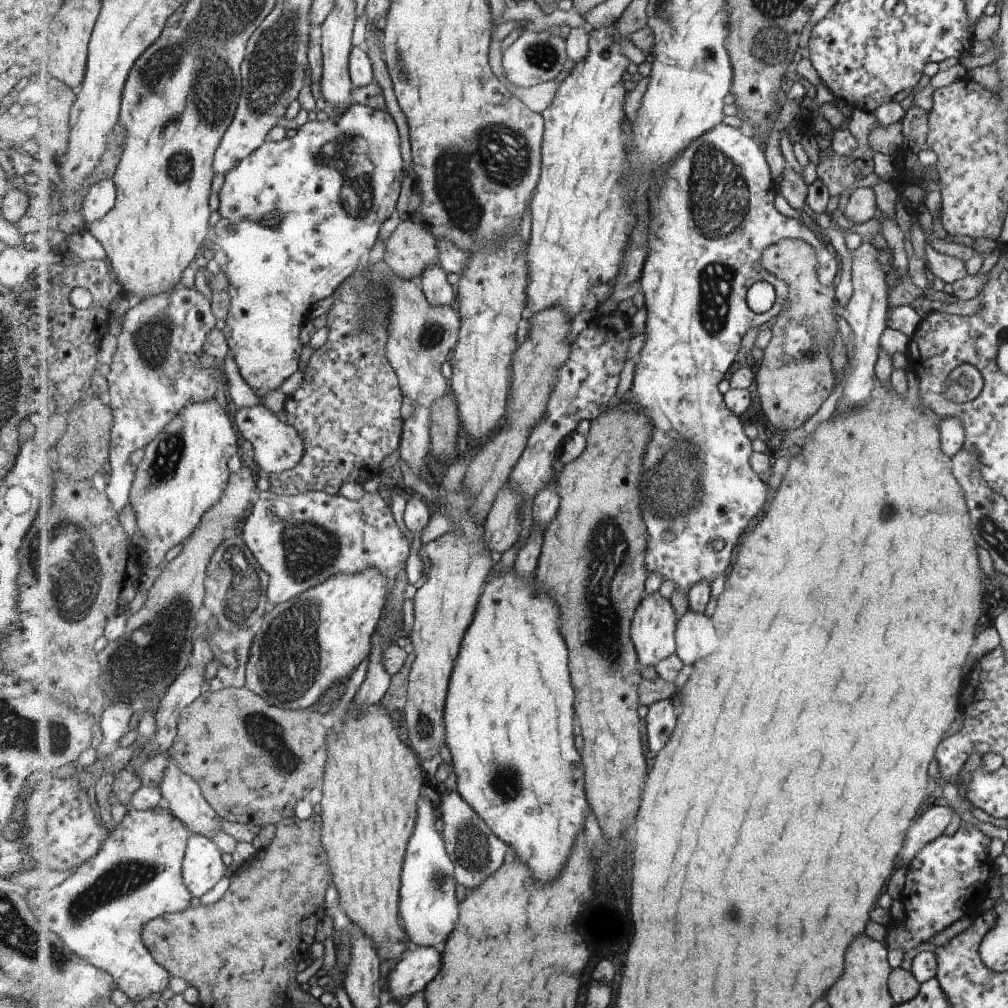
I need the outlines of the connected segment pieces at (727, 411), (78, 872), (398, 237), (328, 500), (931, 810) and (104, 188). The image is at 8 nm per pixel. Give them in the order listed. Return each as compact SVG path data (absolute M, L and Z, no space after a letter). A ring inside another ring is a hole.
M718 124L713 130L703 134L701 138L690 144L687 150L681 152L681 156L677 160L667 164L665 174L663 174L663 184L661 186L653 186L650 197L651 211L650 214L650 234L649 234L649 250L650 256L647 258L646 266L643 269L640 284L642 292L645 296L645 307L647 310L647 321L645 322L646 343L640 350L638 362L636 364L636 374L630 390L625 392L625 397L629 398L633 404L637 404L643 412L647 412L653 420L655 426L655 438L651 440L651 446L647 448L647 462L645 462L645 470L647 470L647 480L642 485L647 492L644 492L644 520L647 524L650 541L647 547L647 569L648 573L659 572L663 576L663 580L675 580L677 589L689 593L691 586L695 586L701 580L713 582L719 574L727 575L733 564L733 554L735 554L735 546L742 541L745 532L749 530L749 526L753 522L757 522L761 518L761 513L765 510L771 501L773 491L766 482L763 482L758 471L751 466L751 456L755 452L751 438L745 434L745 426L743 421L739 420L738 415L727 406L724 400L724 394L719 390L719 384L723 382L723 378L727 376L729 368L737 361L739 350L741 350L741 342L743 336L751 330L757 328L769 320L773 320L779 315L785 306L785 300L790 296L790 287L787 282L781 278L771 274L765 266L763 266L763 253L769 246L779 244L782 240L801 239L807 244L811 244L815 248L817 254L817 262L819 262L819 280L825 286L831 286L835 274L840 273L840 260L827 242L821 242L807 226L800 220L785 216L777 210L775 202L777 200L777 187L773 187L773 178L771 178L771 168L767 164L765 152L762 146L759 146L757 139L746 133L742 128L734 128L727 124ZM767 281L775 287L777 300L771 310L764 313L753 312L747 306L748 290L755 282ZM674 533L674 539L665 542L663 538L667 538L667 534ZM711 542L719 544L719 547L711 548Z
M165 804L153 810L126 812L95 856L63 877L36 880L24 886L24 899L35 922L40 926L45 924L41 929L53 929L63 940L67 940L67 946L77 952L77 956L109 972L119 990L133 1002L141 1002L151 994L163 992L169 986L172 975L153 960L149 948L143 950L144 934L133 932L141 932L141 928L150 920L165 913L183 912L191 908L189 904L193 894L183 878L183 860L191 834L191 830L175 818Z
M403 220L385 241L383 260L399 278L420 278L426 268L439 263L439 247L434 234L419 221Z
M270 488L257 492L250 513L243 519L241 534L269 575L268 600L273 607L301 596L337 574L357 574L371 568L379 568L381 574L387 576L390 594L393 594L399 574L403 570L407 571L411 542L399 528L389 506L378 492L366 492L361 500L351 500L342 493L329 494L321 490L311 490L295 496L278 495Z
M927 806L924 813L907 829L906 844L899 853L901 865L906 866L914 854L935 837L941 835L951 821L953 810L947 806Z
M103 179L96 182L84 197L84 216L87 226L105 218L116 208L118 188L114 179Z

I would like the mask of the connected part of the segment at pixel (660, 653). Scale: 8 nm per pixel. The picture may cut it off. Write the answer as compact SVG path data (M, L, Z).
M660 589L647 594L639 604L634 621L631 624L631 638L633 638L638 650L641 668L644 666L656 667L658 662L676 653L678 649L676 643L677 629L677 614L675 614L675 608L673 608L669 597L665 597Z

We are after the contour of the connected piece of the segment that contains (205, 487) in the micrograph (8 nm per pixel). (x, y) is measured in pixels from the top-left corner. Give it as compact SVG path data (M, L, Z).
M215 399L207 400L207 402L195 402L195 404L186 406L186 408L183 409L177 417L175 417L175 420L167 426L166 430L163 430L158 437L155 437L155 440L153 440L149 446L146 446L142 461L136 466L137 474L130 492L130 504L132 505L134 516L136 517L138 531L146 538L147 541L145 553L147 554L148 568L155 569L160 563L163 564L165 556L167 556L167 552L169 552L173 546L183 544L183 542L185 542L191 534L194 534L195 529L199 526L199 522L201 522L203 517L207 515L207 512L211 509L211 506L215 506L215 504L221 500L223 492L225 492L227 484L229 484L231 478L231 472L229 472L229 462L231 462L231 458L238 456L237 454L239 454L240 446L239 436L237 436L235 426L233 426L233 421L235 421L232 417L233 408L230 404L227 407L228 408L226 410L223 410L224 408L222 408L219 405L219 402Z

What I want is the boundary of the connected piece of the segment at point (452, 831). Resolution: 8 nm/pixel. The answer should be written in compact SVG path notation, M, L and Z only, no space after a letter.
M445 789L445 792L440 795L439 810L441 822L443 822L443 840L446 842L451 860L455 864L455 878L467 890L481 886L489 876L493 876L503 866L503 860L505 860L509 848L491 830L489 824L473 810L473 807L465 802L457 789L454 791Z

